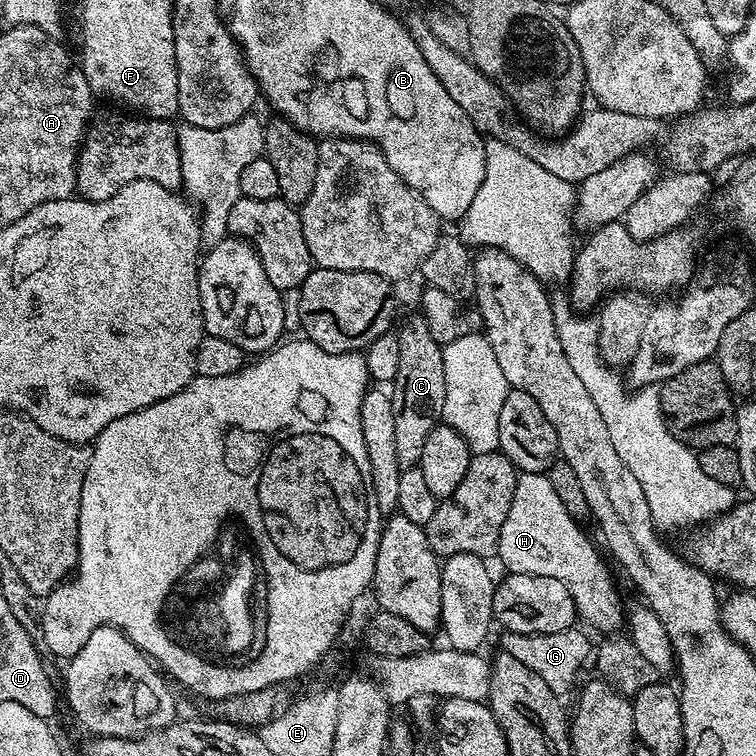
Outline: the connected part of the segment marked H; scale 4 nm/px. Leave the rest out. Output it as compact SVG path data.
M520 472L516 477L514 498L510 502L510 514L506 514L506 522L502 522L498 557L500 556L508 572L558 578L574 598L577 617L581 621L593 624L598 631L604 632L600 634L612 634L619 624L621 627L625 623L626 608L625 605L620 605L620 596L616 593L616 584L612 581L611 570L608 569L609 561L602 555L599 547L596 549L592 545L591 538L580 527L578 521L566 510L566 506L562 506L562 498L558 498L558 493L555 492L554 486L550 486L545 473Z

